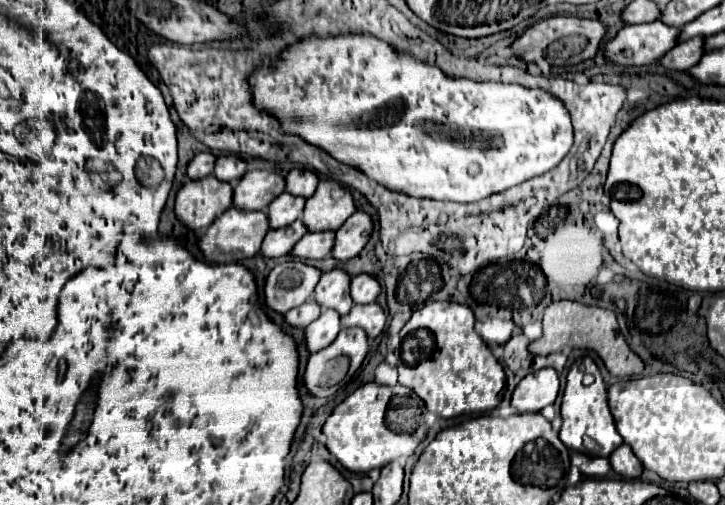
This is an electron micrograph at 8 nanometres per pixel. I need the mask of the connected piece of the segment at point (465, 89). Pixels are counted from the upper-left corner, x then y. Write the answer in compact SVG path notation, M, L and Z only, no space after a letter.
M336 36L336 38L306 38L304 42L298 42L290 50L286 50L276 62L270 66L260 68L254 72L252 80L252 92L254 102L270 114L274 114L282 126L284 132L298 134L306 142L316 144L324 148L330 156L344 164L354 164L362 172L366 172L370 178L378 180L380 184L386 184L390 190L406 192L416 198L436 198L436 200L452 200L452 202L474 202L482 200L494 192L502 192L510 186L522 184L522 180L528 180L530 176L538 176L542 172L548 172L566 156L566 152L572 146L572 124L570 116L558 98L550 96L548 92L536 90L536 88L522 88L518 84L500 84L500 82L474 82L466 78L448 78L442 74L440 68L422 64L420 60L414 60L410 54L398 54L394 48L390 48L386 42L372 38L372 36Z

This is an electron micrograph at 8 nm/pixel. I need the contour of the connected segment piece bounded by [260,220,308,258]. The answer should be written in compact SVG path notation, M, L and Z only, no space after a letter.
M294 220L292 224L278 228L278 230L270 230L262 242L262 254L268 258L278 258L288 254L294 244L308 232L306 224L302 220Z

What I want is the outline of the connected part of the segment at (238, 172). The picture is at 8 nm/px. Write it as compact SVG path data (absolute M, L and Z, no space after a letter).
M224 154L224 156L216 158L214 174L218 180L226 180L230 184L236 184L238 178L242 178L242 174L246 172L246 168L248 168L248 164L242 158L238 158L234 154Z

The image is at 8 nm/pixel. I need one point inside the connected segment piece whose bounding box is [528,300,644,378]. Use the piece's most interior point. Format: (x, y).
(566, 323)

